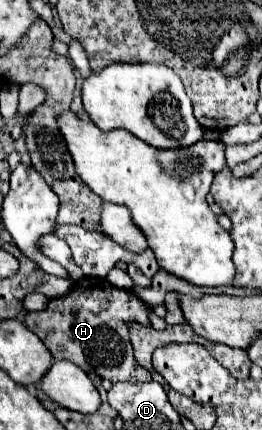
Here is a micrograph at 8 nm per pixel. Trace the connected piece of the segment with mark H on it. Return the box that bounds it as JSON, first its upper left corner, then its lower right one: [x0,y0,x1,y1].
[24,277,150,383]

